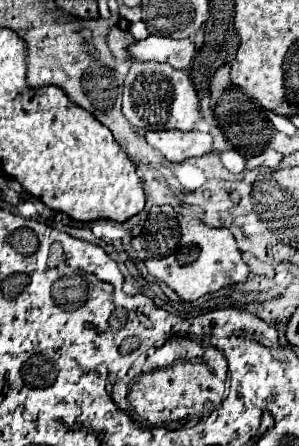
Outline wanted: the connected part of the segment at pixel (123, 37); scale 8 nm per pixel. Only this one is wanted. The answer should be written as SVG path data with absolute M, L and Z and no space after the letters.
M118 25L110 27L110 29L108 29L108 33L106 33L108 49L110 49L110 51L112 51L112 55L114 55L116 59L120 59L120 61L130 59L130 57L128 57L128 53L126 53L126 47L128 47L132 41L134 41L134 37L132 37L128 31L120 29Z

